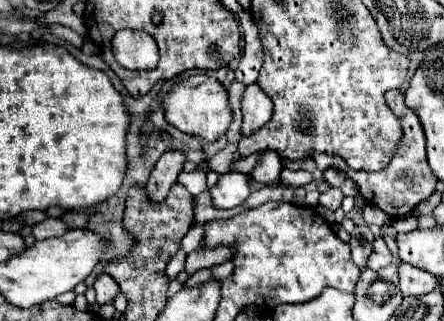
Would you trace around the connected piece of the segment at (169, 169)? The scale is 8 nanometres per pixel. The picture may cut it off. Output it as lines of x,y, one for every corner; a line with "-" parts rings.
166,151
158,163
154,165
152,169
152,175
146,183
146,193
148,193
148,199
154,201
154,203
160,203
164,201
166,193
170,191
170,187
174,185
178,173
182,171
182,165
184,165
184,155
180,151

